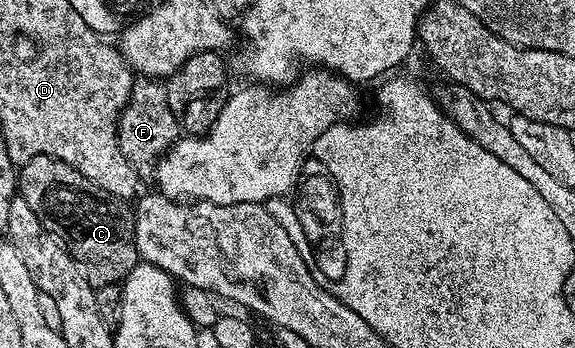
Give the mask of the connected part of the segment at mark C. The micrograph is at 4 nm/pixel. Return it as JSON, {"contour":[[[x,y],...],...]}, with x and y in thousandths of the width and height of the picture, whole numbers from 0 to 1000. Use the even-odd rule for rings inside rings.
{"contour":[[[82,445],[56,451],[56,463],[37,471],[31,494],[31,560],[42,578],[49,578],[49,589],[56,589],[56,612],[70,624],[73,644],[113,698],[122,736],[148,779],[158,825],[169,830],[197,813],[210,816],[243,750],[240,716],[233,701],[233,606],[228,586],[174,543],[174,532],[153,520],[146,497],[132,497],[125,474]]]}

